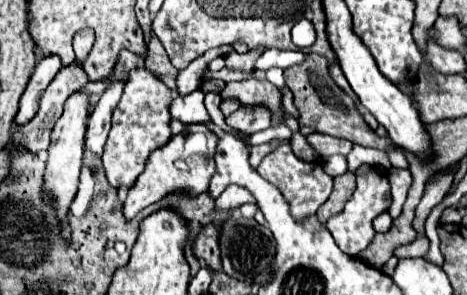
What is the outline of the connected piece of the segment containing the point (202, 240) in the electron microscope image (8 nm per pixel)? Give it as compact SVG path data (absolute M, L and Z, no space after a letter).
M218 222L204 226L204 230L196 236L196 240L192 244L192 254L198 260L204 260L212 272L218 272L222 268L220 250L218 250L218 242L216 242L216 226L218 226Z

